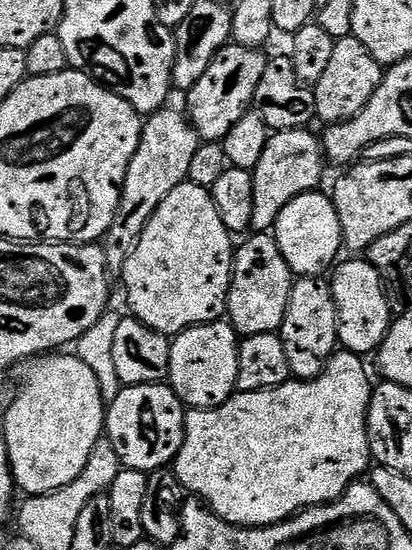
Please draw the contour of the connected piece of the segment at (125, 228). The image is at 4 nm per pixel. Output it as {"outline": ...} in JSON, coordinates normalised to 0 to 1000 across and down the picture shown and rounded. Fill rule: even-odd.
{"outline":[[[400,193],[350,218],[335,273],[325,273],[325,287],[306,309],[277,404],[267,404],[267,418],[248,438],[265,496],[299,496],[303,476],[316,469],[316,462],[325,462],[345,418],[359,407],[374,382],[383,382],[393,360],[403,360],[413,345],[454,329],[471,273],[481,273],[490,260],[485,245],[468,236],[454,209],[444,202],[415,204],[413,198],[415,195]]]}

